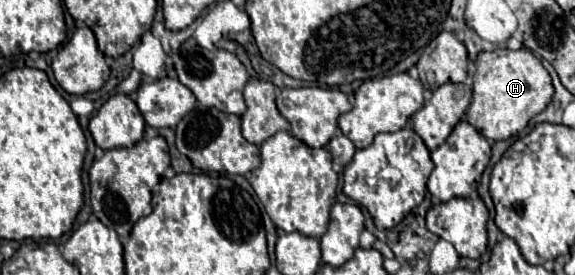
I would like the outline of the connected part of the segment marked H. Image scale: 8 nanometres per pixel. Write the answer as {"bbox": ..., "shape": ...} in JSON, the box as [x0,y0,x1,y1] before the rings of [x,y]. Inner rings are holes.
{"bbox":[466,51,552,141],"shape":[[[484,51],[476,57],[476,67],[474,95],[466,111],[466,119],[490,141],[516,137],[528,125],[528,121],[542,113],[552,101],[552,77],[544,69],[540,59],[534,57],[530,51]]]}

